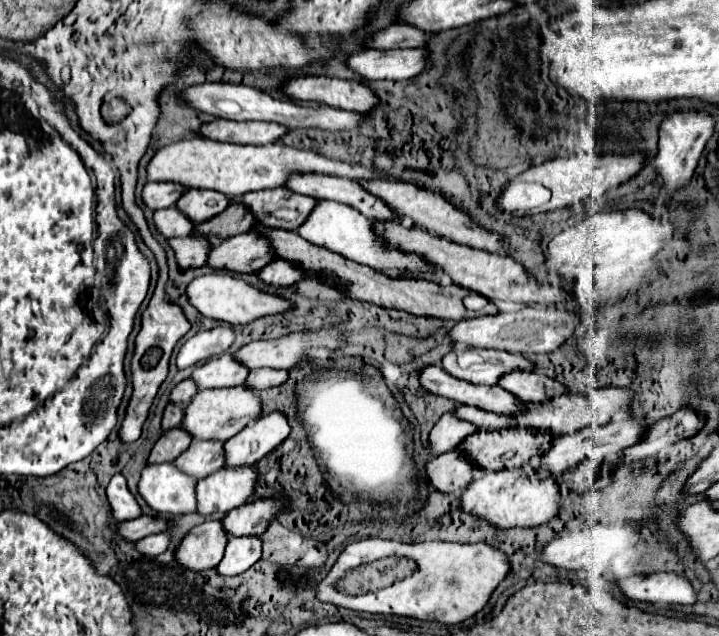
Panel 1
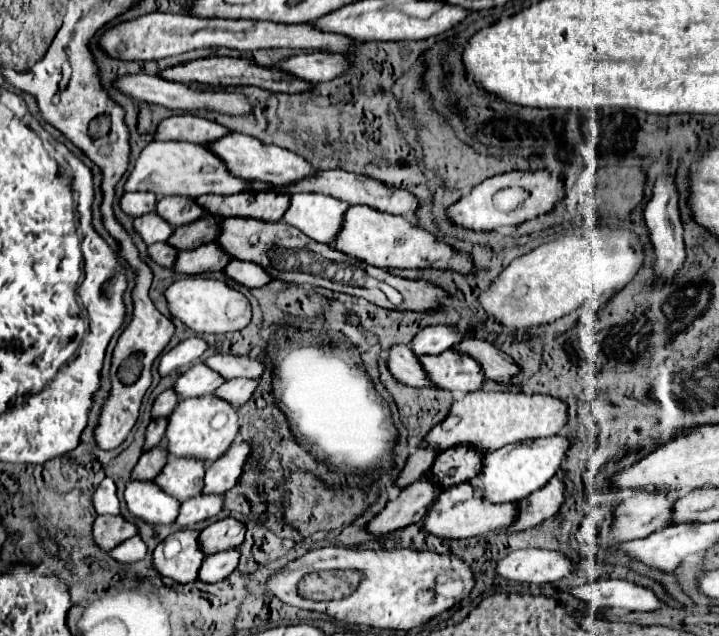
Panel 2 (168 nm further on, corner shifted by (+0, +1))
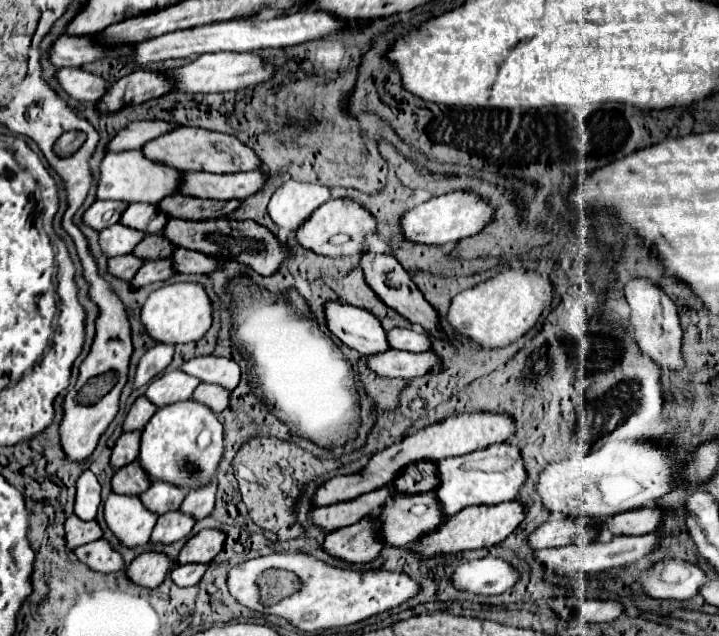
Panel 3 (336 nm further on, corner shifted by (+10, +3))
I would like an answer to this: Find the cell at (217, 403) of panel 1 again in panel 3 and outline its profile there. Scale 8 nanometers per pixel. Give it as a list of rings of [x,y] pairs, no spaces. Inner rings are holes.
[[[185,400],[177,404],[169,404],[155,412],[155,416],[147,422],[141,432],[141,448],[139,448],[139,466],[147,472],[151,480],[169,482],[183,490],[197,490],[213,482],[219,460],[223,458],[223,426],[209,408]],[[209,432],[211,442],[197,442],[199,434]]]

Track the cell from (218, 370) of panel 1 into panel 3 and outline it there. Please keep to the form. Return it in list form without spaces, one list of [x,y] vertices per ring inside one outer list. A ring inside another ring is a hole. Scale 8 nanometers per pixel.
[[[173,370],[173,372],[165,372],[163,376],[159,376],[157,380],[153,380],[145,392],[145,398],[151,400],[157,408],[173,404],[173,402],[181,402],[181,400],[189,400],[193,390],[197,388],[199,380],[181,372],[181,370]]]

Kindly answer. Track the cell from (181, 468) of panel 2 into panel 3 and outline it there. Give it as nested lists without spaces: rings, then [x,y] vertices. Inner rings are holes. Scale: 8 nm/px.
[[[153,484],[149,486],[147,492],[141,494],[141,504],[151,510],[153,514],[161,516],[165,512],[171,512],[171,510],[177,510],[183,502],[187,492],[181,492],[181,488],[171,488],[169,484]]]

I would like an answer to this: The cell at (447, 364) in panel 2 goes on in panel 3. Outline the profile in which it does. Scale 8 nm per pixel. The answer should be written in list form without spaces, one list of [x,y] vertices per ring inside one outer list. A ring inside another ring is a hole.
[[[387,350],[379,354],[367,356],[367,366],[377,376],[385,378],[415,378],[423,376],[431,370],[437,370],[437,356],[433,352],[401,352],[401,350]]]

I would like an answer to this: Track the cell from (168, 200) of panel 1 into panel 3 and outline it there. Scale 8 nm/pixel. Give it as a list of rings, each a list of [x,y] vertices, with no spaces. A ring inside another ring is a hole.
[[[97,200],[97,202],[93,202],[93,204],[85,210],[83,222],[85,222],[89,228],[101,232],[103,228],[109,228],[109,226],[117,224],[119,218],[121,218],[121,212],[123,212],[125,208],[127,208],[127,204],[121,204],[121,202]]]

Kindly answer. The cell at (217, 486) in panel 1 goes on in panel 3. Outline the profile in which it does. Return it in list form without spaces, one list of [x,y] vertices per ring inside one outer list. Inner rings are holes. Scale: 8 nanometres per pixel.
[[[167,512],[165,516],[159,516],[151,540],[153,544],[173,544],[181,538],[185,538],[195,526],[195,520],[189,520],[189,516],[181,516],[177,512]]]

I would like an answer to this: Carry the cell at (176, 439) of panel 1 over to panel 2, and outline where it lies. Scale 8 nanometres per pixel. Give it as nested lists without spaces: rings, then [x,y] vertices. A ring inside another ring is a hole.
[[[159,444],[159,446],[143,452],[137,466],[133,468],[131,478],[133,480],[153,480],[159,474],[159,470],[163,470],[163,466],[167,464],[167,458],[169,458],[169,454],[167,454],[165,444]]]

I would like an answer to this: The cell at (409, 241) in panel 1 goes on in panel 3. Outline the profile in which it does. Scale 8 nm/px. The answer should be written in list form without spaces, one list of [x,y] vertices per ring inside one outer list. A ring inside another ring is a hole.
[[[349,198],[343,200],[327,200],[325,204],[321,204],[297,230],[295,230],[295,238],[297,242],[307,248],[313,250],[315,254],[321,256],[347,256],[347,254],[361,254],[363,252],[363,230],[375,230],[375,218],[361,208],[359,204],[355,204]]]

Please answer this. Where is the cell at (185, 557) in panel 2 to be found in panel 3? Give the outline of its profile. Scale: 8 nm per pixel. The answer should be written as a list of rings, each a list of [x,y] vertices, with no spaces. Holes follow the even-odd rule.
[[[145,552],[137,556],[125,570],[129,580],[143,588],[157,588],[163,578],[169,574],[169,570],[177,566],[177,562],[171,562],[165,554],[159,552]]]

